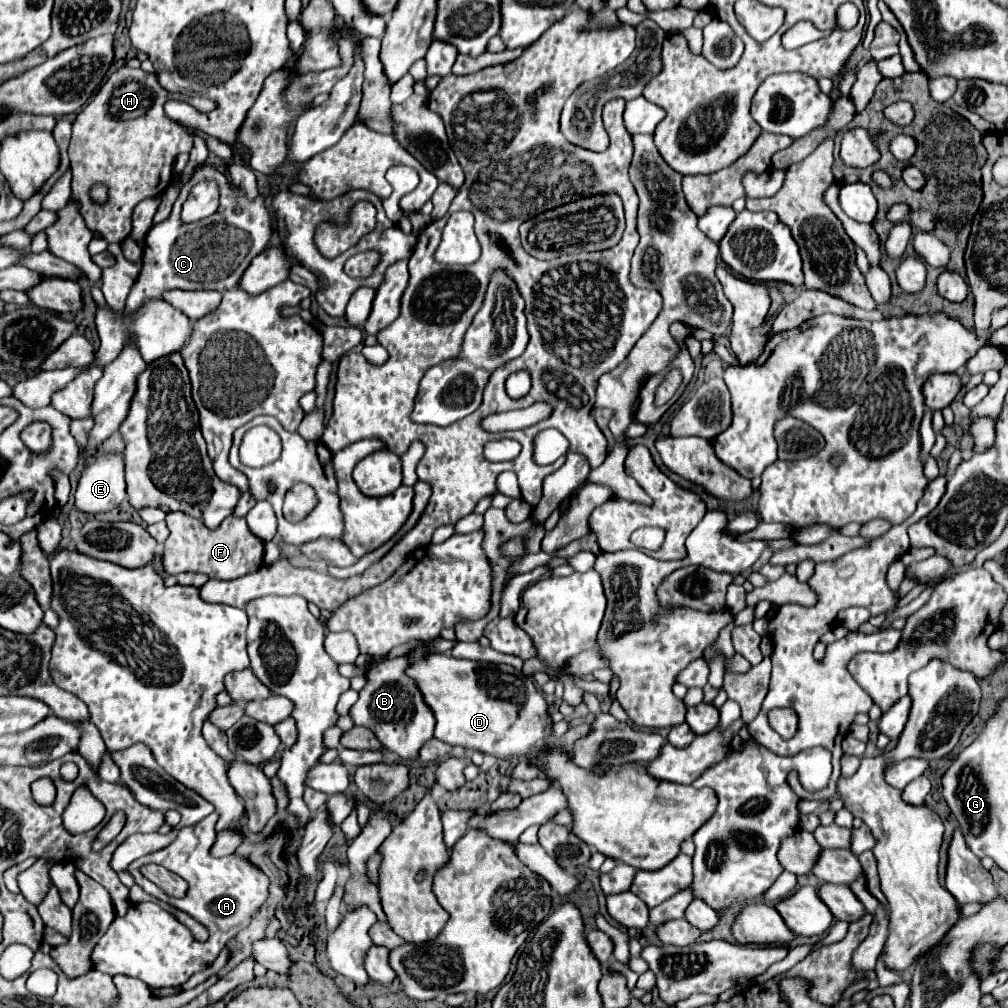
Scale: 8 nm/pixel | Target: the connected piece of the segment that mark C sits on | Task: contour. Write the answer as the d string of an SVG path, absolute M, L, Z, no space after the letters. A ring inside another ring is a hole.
M200 166L188 184L180 190L172 214L164 222L154 224L146 234L142 272L128 294L126 312L134 312L148 298L162 298L164 290L232 290L252 258L264 250L272 234L272 216L266 210L262 196L258 196L254 202L246 200L242 192L232 190L224 174L220 174L212 166ZM202 180L217 182L220 193L218 210L196 224L182 224L180 210L190 194L188 184L200 184ZM236 204L242 206L242 214L232 212Z

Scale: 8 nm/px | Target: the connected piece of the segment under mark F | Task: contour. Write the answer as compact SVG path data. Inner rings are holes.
M182 512L166 514L166 526L170 530L168 540L164 542L162 562L166 574L180 572L202 572L210 578L218 580L234 580L248 572L254 572L262 566L262 540L256 540L252 532L248 532L246 520L228 516L216 530L204 528L200 520L190 520L190 516Z

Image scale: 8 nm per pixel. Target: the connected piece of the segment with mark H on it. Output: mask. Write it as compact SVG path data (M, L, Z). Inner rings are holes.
M122 66L110 74L72 124L72 140L68 146L72 196L82 204L80 214L84 216L86 226L110 244L120 244L130 234L134 206L144 198L162 194L172 182L174 158L182 152L189 153L192 148L192 134L182 124L166 118L162 110L168 98L186 100L200 112L216 108L212 100L202 96L170 94L160 86L154 74ZM96 184L106 184L108 188L108 200L104 204L94 204L90 196L92 186Z

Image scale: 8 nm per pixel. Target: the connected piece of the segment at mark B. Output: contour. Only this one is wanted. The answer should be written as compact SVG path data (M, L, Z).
M430 648L412 650L398 658L390 658L390 660L382 658L380 662L374 662L366 672L366 686L360 690L358 702L350 708L350 716L356 726L364 726L372 730L386 750L392 750L402 758L418 756L418 750L432 738L434 732L432 710L424 702L422 692L416 688L416 682L404 672L412 664L412 656L416 652L424 656L430 654L432 650Z

